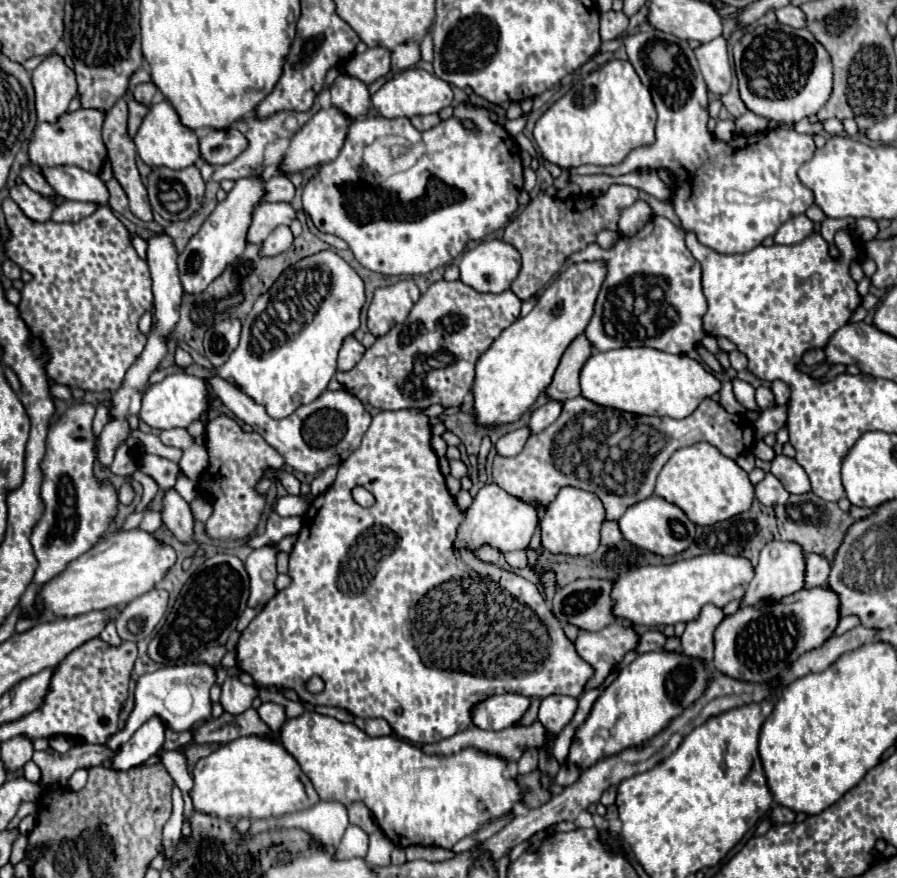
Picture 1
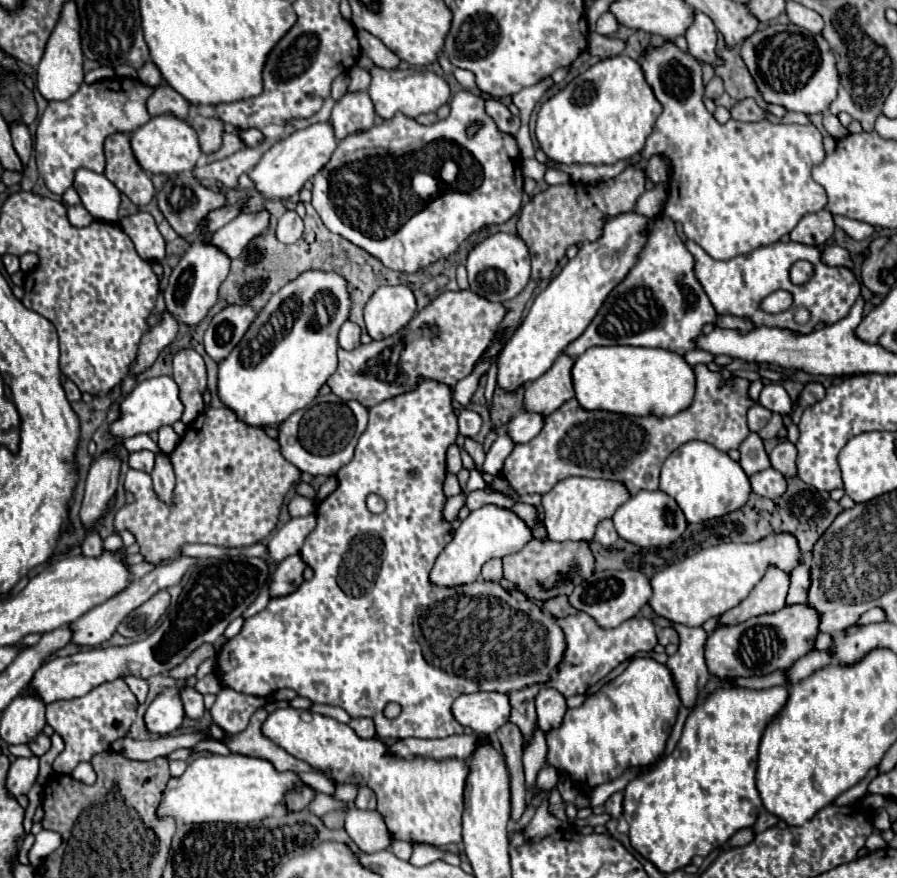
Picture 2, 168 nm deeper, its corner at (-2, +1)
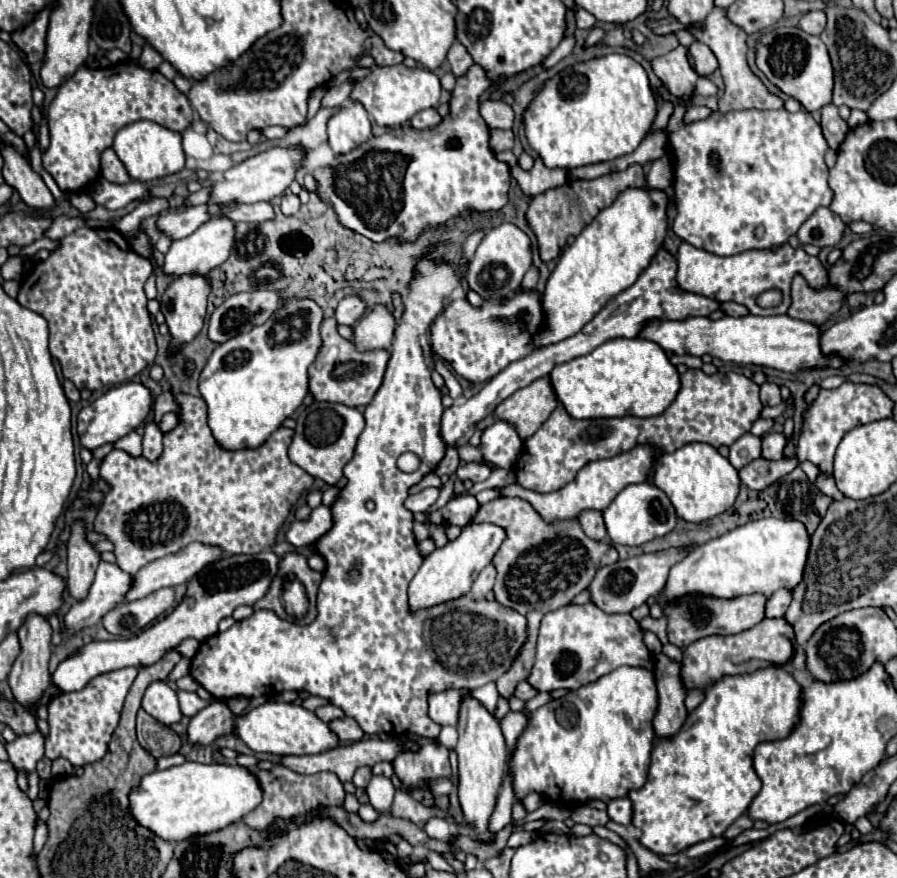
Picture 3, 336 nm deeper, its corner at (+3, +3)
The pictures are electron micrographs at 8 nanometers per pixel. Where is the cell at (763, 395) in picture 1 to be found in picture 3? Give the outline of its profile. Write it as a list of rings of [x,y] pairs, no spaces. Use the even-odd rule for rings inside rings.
[[[775,383],[761,385],[761,403],[769,405],[769,407],[775,407],[781,403],[781,393],[779,393],[779,387]]]

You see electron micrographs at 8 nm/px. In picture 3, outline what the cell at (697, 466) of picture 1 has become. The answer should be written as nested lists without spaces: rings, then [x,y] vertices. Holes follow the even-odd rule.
[[[689,443],[673,453],[663,453],[655,465],[653,483],[667,493],[677,515],[685,521],[705,521],[721,515],[737,499],[739,475],[737,469],[707,443]]]

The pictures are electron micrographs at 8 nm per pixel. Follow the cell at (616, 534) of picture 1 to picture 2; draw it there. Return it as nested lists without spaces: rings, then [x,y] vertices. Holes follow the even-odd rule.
[[[604,519],[598,523],[598,529],[596,529],[596,541],[604,547],[610,547],[618,541],[618,533],[614,529],[614,523],[612,519]]]

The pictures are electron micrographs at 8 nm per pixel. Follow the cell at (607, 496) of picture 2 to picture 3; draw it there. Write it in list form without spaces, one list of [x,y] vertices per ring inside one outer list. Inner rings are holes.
[[[651,443],[637,445],[631,451],[619,453],[617,457],[587,463],[577,473],[577,477],[569,485],[559,489],[559,491],[537,493],[537,491],[525,489],[521,485],[507,485],[507,487],[503,487],[501,495],[505,495],[505,497],[521,497],[521,499],[529,501],[537,509],[537,513],[541,513],[541,517],[545,517],[545,521],[571,519],[571,517],[577,517],[577,513],[581,509],[603,511],[613,501],[613,497],[617,497],[617,493],[621,489],[625,489],[625,485],[629,485],[629,483],[643,483],[645,479],[649,479],[649,473],[653,471],[653,465],[655,465],[655,455],[657,455],[655,445],[651,445]]]

